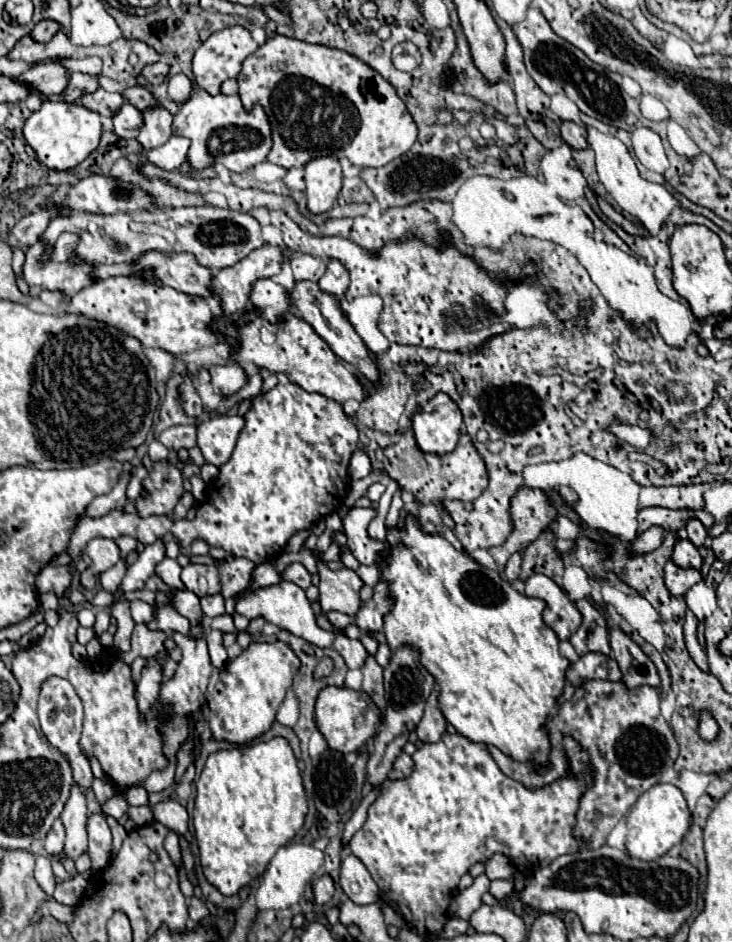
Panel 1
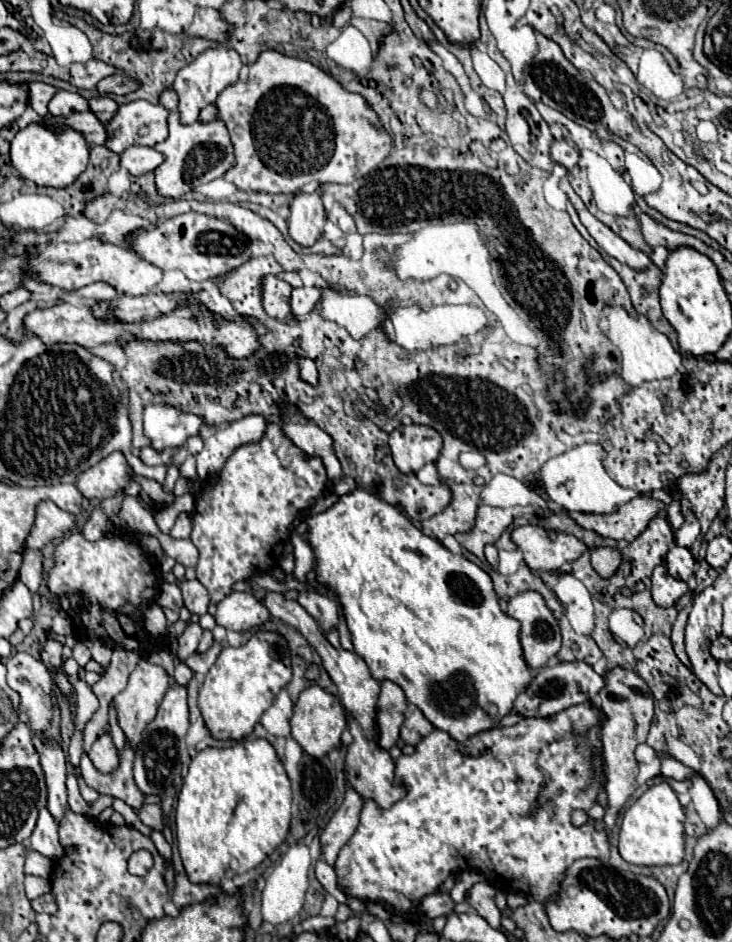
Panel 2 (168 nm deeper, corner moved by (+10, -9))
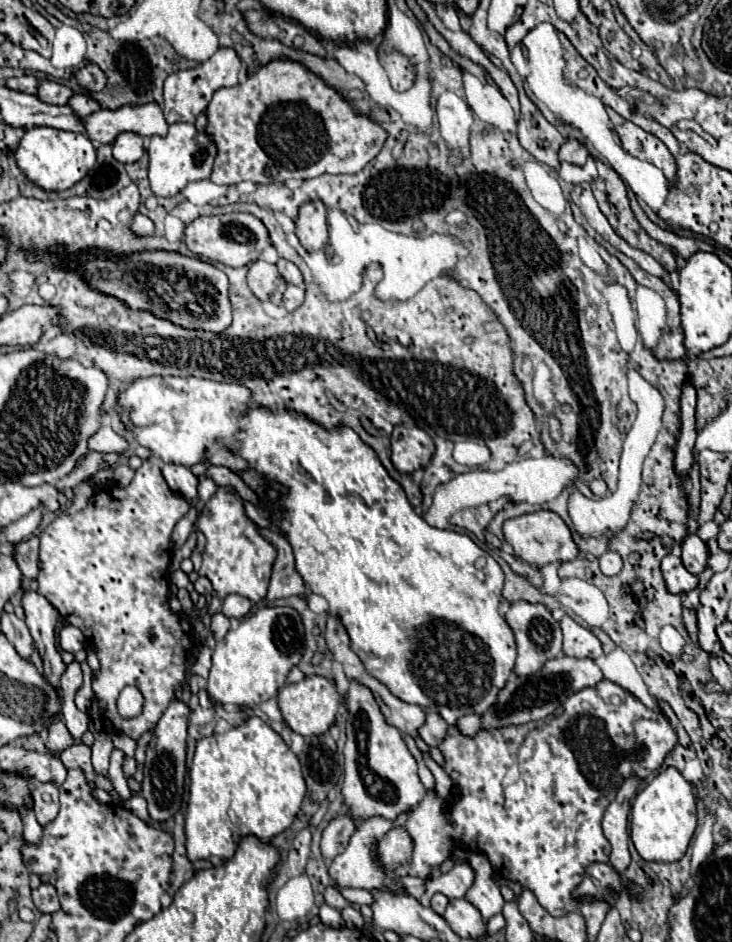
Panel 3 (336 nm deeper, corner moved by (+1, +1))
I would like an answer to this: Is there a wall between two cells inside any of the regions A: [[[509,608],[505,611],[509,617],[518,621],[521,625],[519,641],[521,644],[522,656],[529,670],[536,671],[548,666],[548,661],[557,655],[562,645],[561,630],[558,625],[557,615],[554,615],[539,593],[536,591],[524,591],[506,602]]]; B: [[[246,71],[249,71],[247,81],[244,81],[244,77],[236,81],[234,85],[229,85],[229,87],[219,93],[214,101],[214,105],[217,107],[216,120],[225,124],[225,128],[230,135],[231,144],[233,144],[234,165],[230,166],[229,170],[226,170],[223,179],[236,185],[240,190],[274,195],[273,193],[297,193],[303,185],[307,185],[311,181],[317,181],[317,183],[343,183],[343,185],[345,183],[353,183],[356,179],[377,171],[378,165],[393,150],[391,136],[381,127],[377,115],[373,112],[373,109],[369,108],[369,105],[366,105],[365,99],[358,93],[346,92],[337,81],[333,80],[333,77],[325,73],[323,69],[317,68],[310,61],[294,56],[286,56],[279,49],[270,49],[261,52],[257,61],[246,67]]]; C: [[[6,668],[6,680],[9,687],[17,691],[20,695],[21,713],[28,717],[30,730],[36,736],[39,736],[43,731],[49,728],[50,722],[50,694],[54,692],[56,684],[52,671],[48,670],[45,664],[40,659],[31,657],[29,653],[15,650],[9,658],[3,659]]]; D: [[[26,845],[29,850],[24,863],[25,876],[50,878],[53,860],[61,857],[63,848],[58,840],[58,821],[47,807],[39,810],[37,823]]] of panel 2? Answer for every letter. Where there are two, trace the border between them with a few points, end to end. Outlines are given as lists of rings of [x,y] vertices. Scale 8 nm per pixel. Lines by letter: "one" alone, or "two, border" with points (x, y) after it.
A: one
B: one
C: one
D: two, border (29, 849), (37, 850), (52, 860)

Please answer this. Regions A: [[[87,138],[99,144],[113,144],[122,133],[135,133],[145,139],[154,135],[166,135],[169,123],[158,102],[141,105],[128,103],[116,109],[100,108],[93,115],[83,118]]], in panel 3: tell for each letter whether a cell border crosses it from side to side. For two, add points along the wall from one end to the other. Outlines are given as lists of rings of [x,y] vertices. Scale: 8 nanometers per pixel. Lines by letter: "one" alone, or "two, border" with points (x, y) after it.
A: one

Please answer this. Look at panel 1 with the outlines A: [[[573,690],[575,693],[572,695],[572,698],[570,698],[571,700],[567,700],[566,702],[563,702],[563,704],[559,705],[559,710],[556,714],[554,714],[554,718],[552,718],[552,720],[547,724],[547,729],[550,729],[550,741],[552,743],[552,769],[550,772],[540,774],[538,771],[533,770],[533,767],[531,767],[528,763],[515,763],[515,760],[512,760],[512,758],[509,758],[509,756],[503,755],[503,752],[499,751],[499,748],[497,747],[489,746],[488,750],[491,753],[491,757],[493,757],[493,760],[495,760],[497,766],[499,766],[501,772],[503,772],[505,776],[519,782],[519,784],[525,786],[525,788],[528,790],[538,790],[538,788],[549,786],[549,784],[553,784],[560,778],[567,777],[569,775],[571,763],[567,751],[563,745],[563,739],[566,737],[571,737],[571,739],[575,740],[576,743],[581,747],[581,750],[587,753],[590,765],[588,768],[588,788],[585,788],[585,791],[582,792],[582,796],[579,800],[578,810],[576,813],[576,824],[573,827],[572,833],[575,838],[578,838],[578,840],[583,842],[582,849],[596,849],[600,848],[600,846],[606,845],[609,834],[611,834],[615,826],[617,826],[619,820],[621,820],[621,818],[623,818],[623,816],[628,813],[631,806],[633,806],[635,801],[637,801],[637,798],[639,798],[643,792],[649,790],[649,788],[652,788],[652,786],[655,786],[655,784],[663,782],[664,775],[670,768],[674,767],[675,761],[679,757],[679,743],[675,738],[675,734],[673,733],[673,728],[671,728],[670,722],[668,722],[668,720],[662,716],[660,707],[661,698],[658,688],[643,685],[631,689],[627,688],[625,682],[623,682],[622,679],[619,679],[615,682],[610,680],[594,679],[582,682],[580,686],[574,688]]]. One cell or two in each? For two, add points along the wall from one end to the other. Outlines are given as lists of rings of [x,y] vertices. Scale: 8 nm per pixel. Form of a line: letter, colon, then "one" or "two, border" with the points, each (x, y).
A: one

